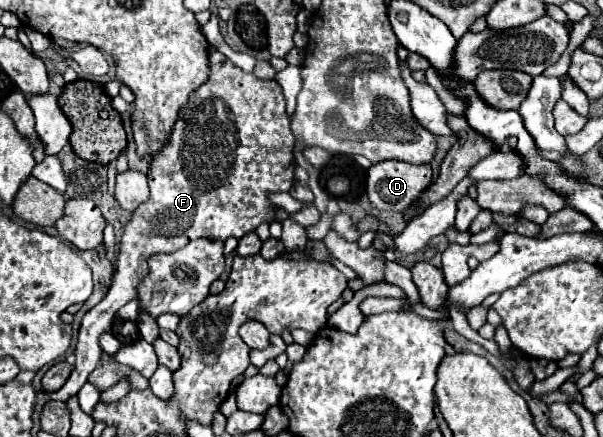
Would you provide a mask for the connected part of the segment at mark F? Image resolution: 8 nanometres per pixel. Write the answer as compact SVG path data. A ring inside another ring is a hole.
M212 51L208 55L208 61L210 61L210 77L206 85L190 93L190 101L186 107L182 107L182 113L178 115L178 121L170 131L170 137L166 137L164 147L150 161L150 171L148 171L150 197L132 213L132 219L124 229L120 253L118 253L118 269L114 273L110 291L82 319L78 331L78 345L74 351L76 353L74 371L58 391L48 395L48 399L68 401L82 389L88 375L96 369L102 357L102 349L98 345L100 335L110 329L116 311L128 301L136 299L136 285L146 277L148 257L152 253L172 253L186 247L188 241L200 237L214 239L214 241L226 241L228 237L240 239L246 233L256 231L260 223L272 223L276 217L276 207L268 199L268 195L278 191L288 193L290 187L294 185L294 171L296 171L296 161L292 155L294 135L290 133L290 119L286 115L282 87L274 79L264 81L258 79L254 73L244 73L240 67L232 65L232 61L218 51Z

